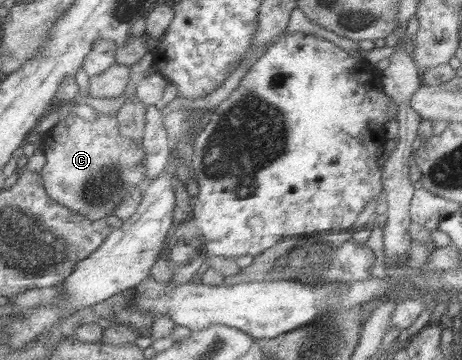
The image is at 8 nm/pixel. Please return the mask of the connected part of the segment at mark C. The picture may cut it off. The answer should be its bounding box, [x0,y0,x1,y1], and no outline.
[41,111,149,219]

